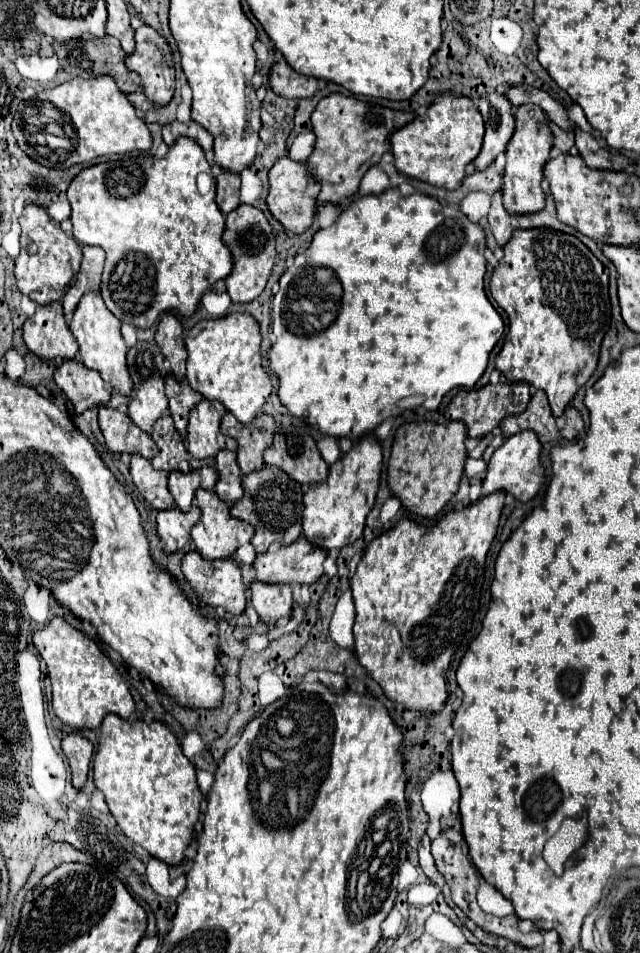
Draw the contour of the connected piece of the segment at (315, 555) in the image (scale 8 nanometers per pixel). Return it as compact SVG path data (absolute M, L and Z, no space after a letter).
M304 536L292 544L274 542L268 552L256 556L256 580L260 582L300 582L312 584L324 574L324 560L328 552L320 546L312 546Z

